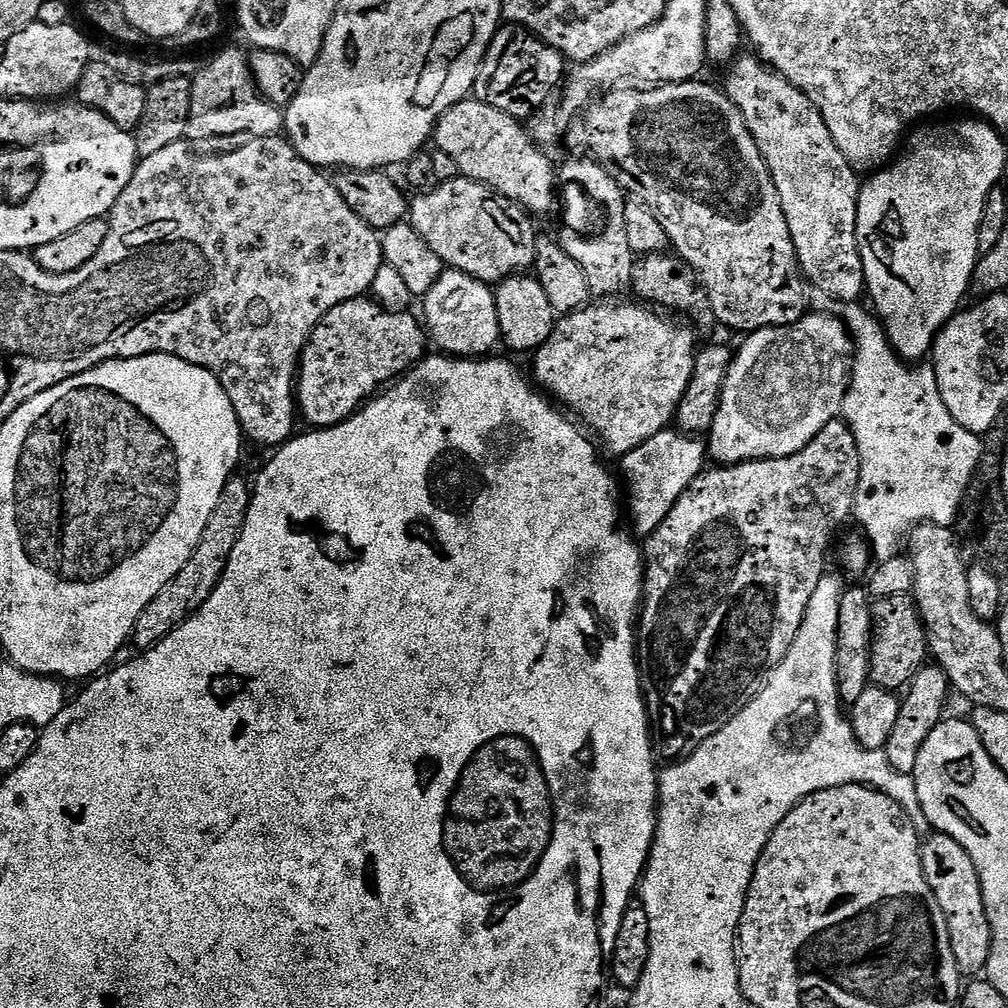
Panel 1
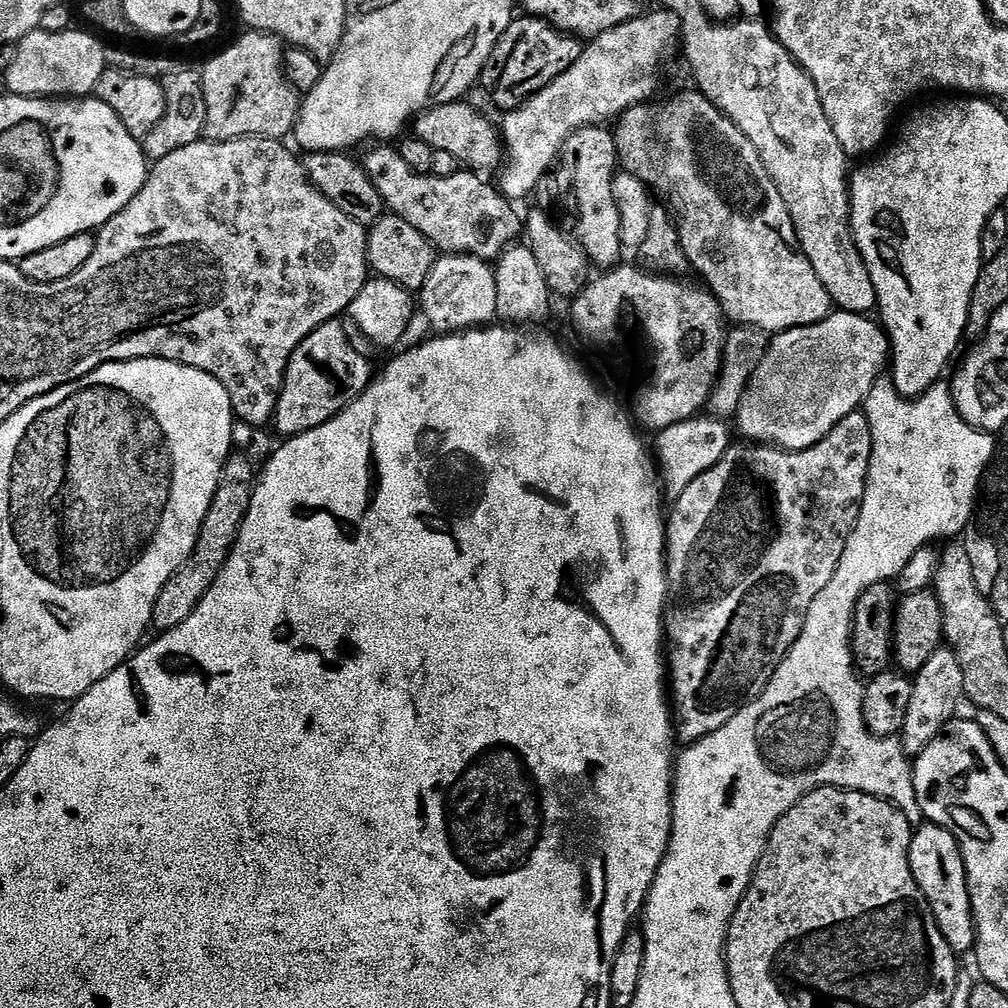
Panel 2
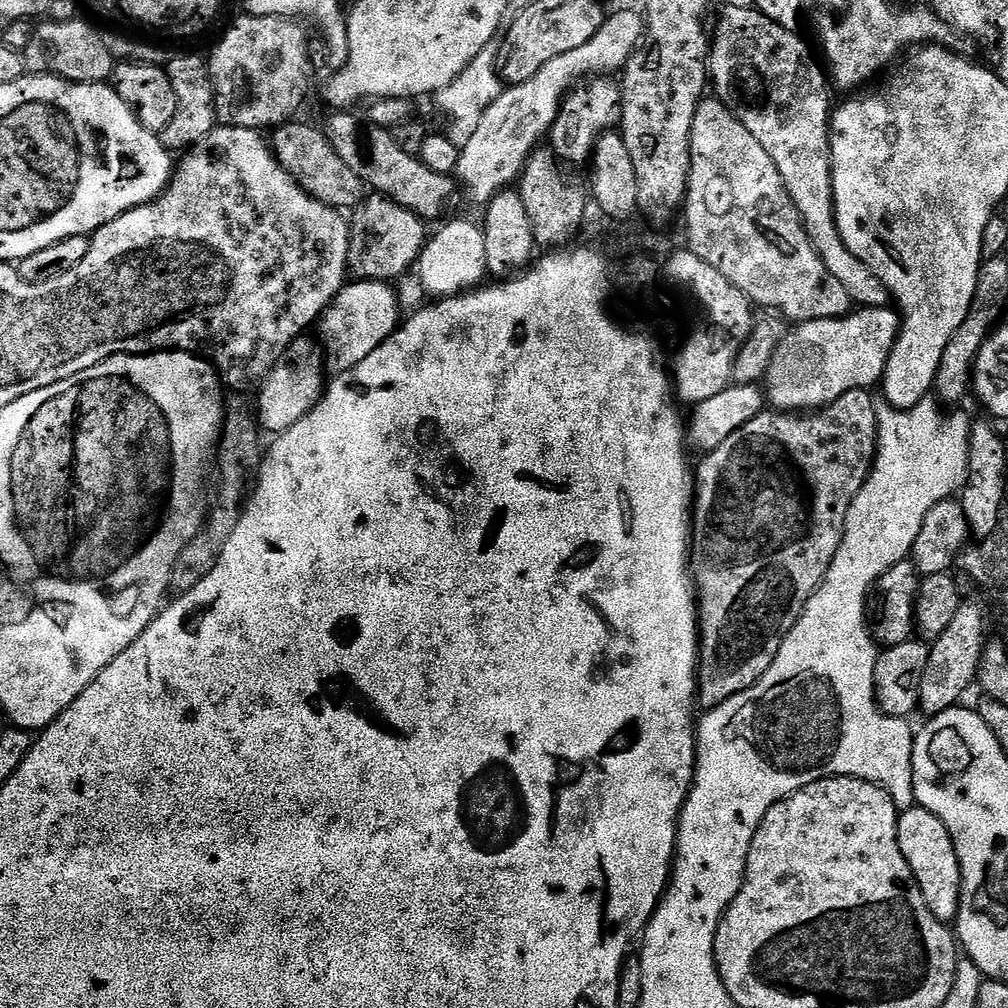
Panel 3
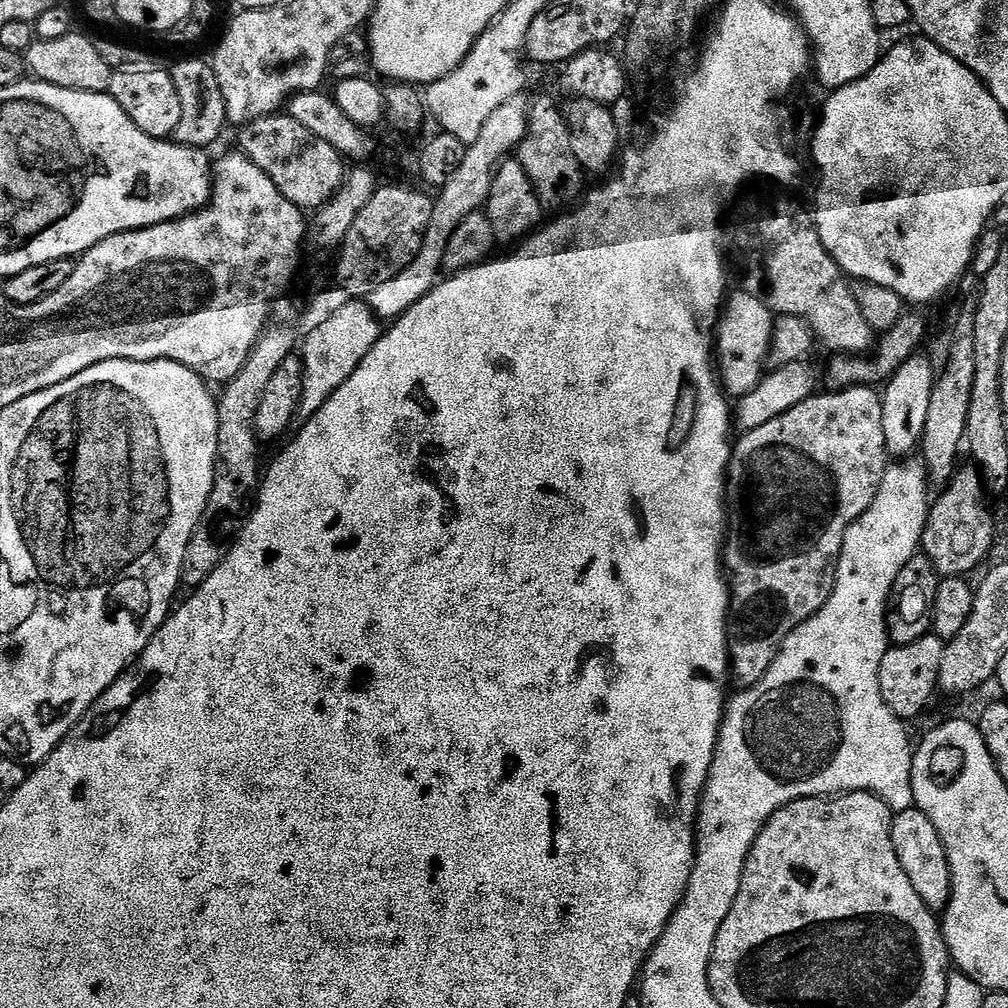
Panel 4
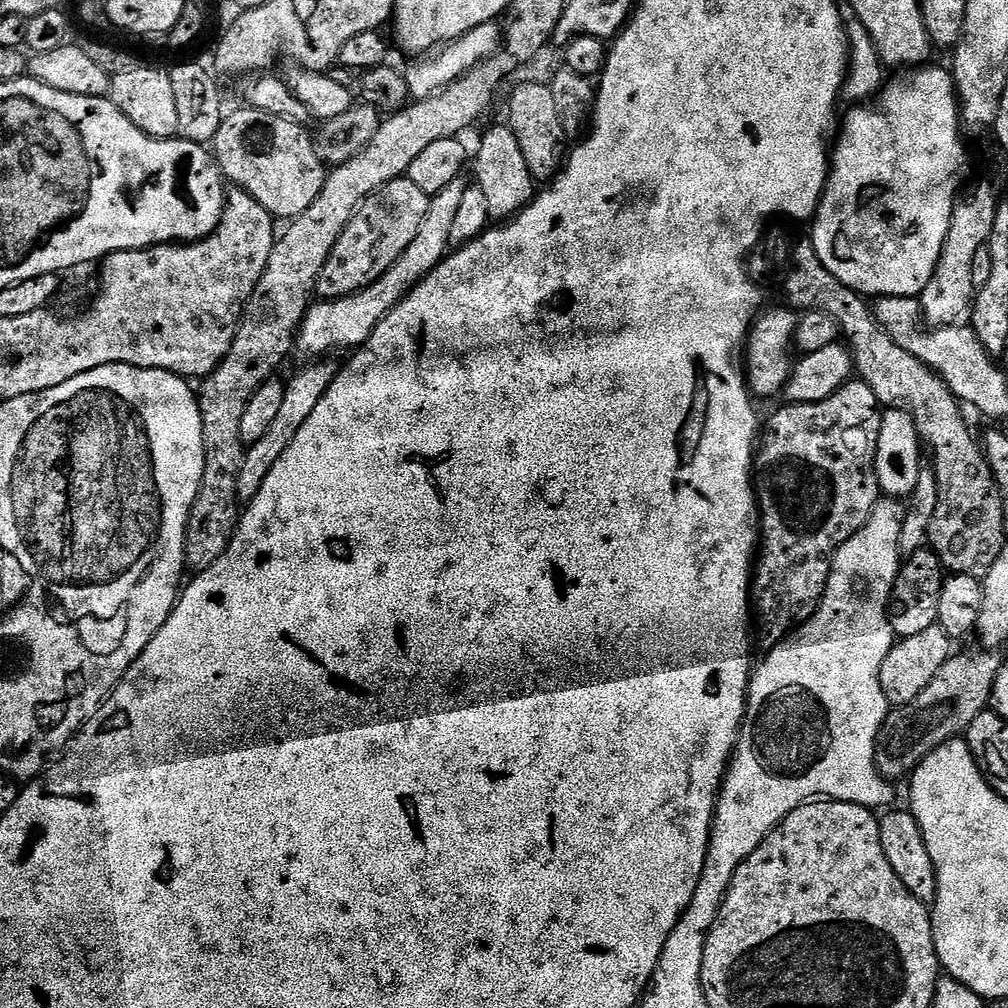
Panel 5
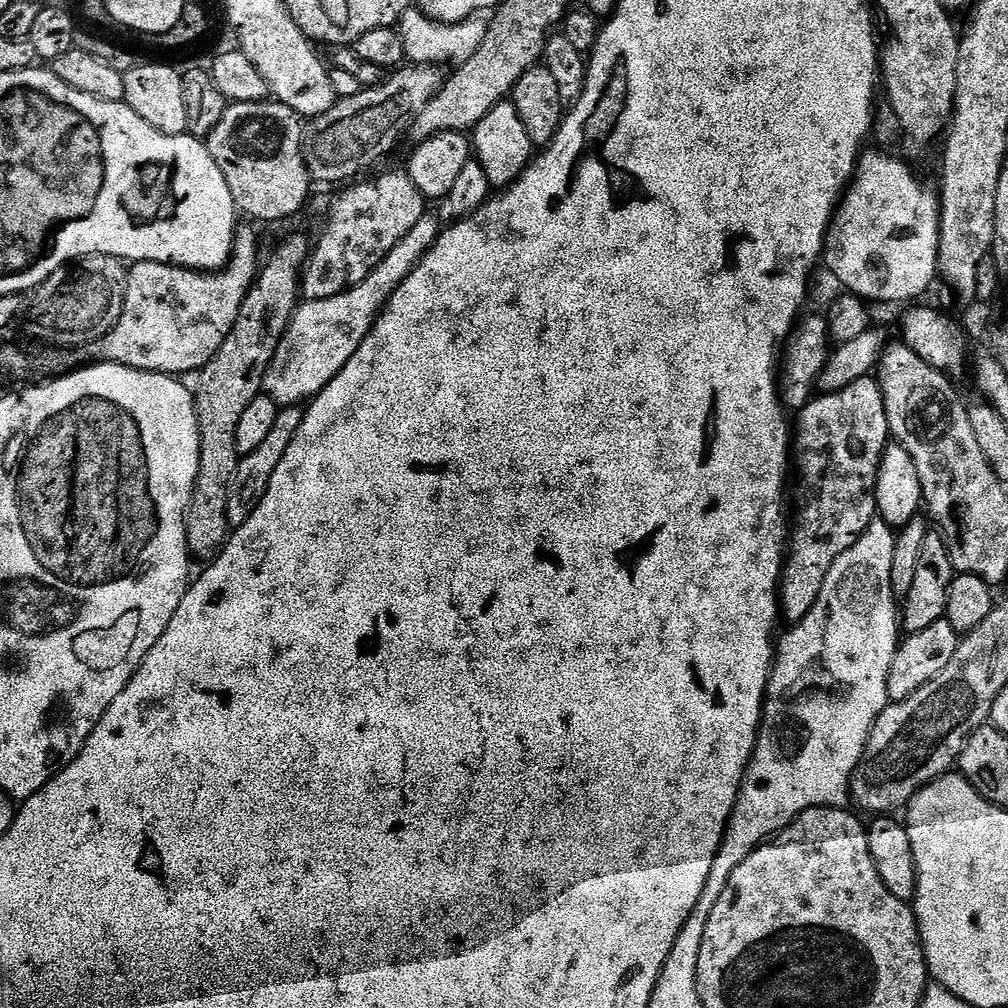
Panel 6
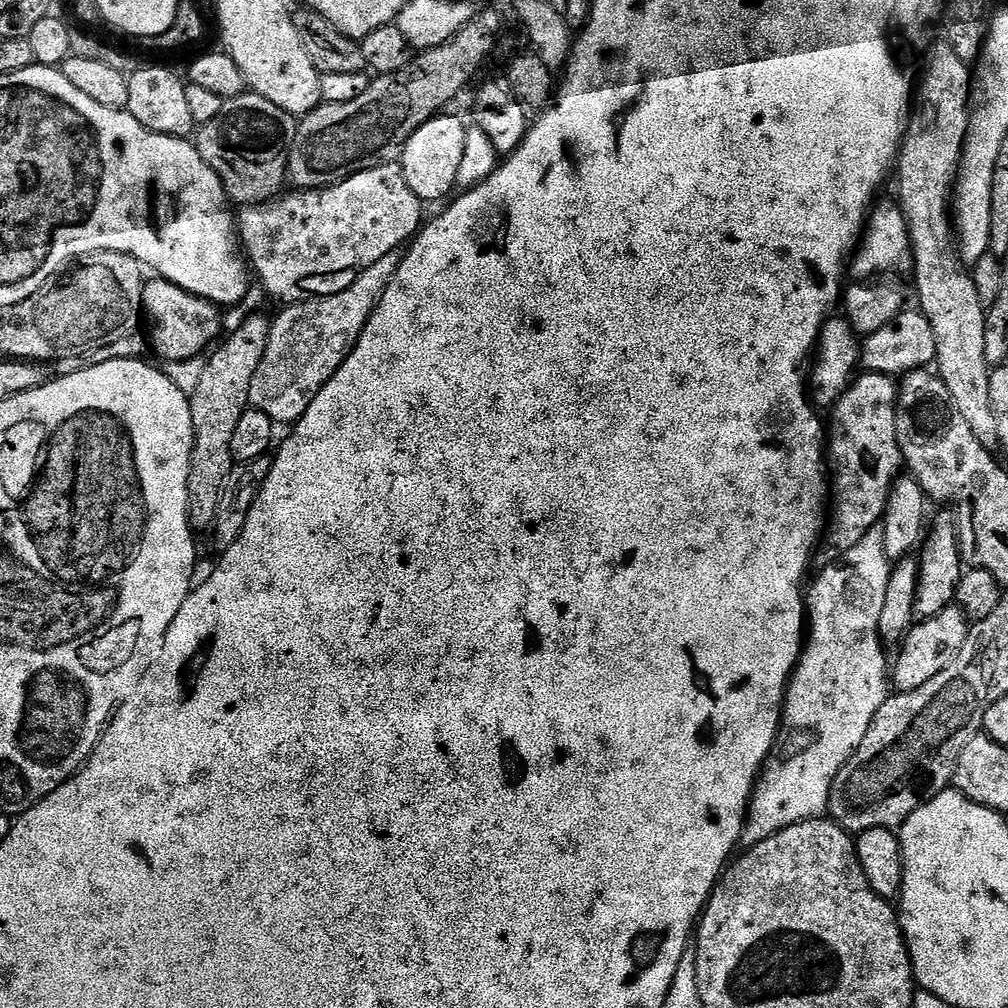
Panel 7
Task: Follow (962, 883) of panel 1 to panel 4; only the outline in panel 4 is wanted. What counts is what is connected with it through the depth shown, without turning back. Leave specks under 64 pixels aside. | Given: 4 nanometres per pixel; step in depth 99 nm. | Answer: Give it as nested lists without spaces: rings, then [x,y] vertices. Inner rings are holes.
[[[913,806],[904,811],[897,811],[892,817],[892,849],[906,874],[910,886],[922,898],[922,902],[933,914],[943,913],[952,897],[952,875],[938,832],[926,814]]]

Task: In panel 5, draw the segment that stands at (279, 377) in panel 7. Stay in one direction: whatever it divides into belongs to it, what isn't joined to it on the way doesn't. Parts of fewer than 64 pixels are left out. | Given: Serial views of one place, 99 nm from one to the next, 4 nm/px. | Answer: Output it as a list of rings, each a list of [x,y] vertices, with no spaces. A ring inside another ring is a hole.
[[[458,179],[450,182],[446,190],[431,197],[429,210],[422,222],[422,230],[418,230],[418,238],[414,238],[414,242],[406,246],[406,254],[402,254],[402,258],[398,258],[398,262],[394,262],[394,266],[389,272],[382,274],[378,282],[349,296],[340,296],[336,300],[321,299],[313,303],[300,323],[295,351],[308,356],[304,358],[324,358],[327,357],[324,356],[327,352],[336,352],[339,348],[356,350],[365,344],[371,338],[378,322],[382,322],[382,318],[386,318],[386,314],[390,314],[390,310],[400,304],[400,299],[407,296],[412,287],[428,276],[430,270],[437,268],[441,260],[448,255],[450,226],[454,226],[454,214],[458,214],[458,202],[462,202],[465,187],[465,181]]]

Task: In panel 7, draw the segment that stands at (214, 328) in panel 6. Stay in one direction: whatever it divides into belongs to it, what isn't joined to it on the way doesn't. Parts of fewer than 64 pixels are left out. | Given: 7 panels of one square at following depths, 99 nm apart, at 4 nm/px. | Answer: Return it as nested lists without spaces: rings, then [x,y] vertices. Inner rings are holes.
[[[152,278],[145,283],[142,316],[146,324],[148,320],[147,343],[164,362],[195,361],[199,352],[207,353],[213,347],[212,339],[222,332],[222,312],[217,305],[163,278]]]

